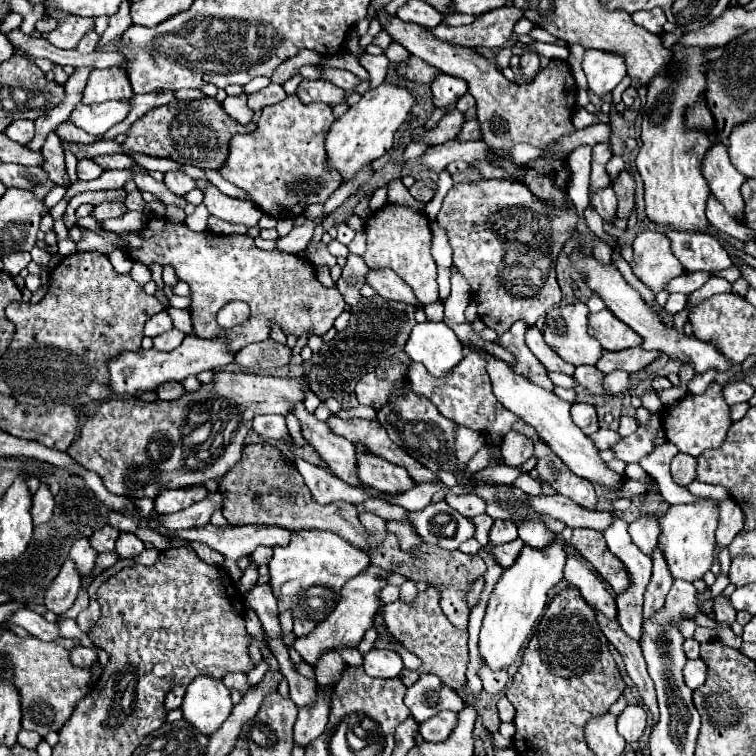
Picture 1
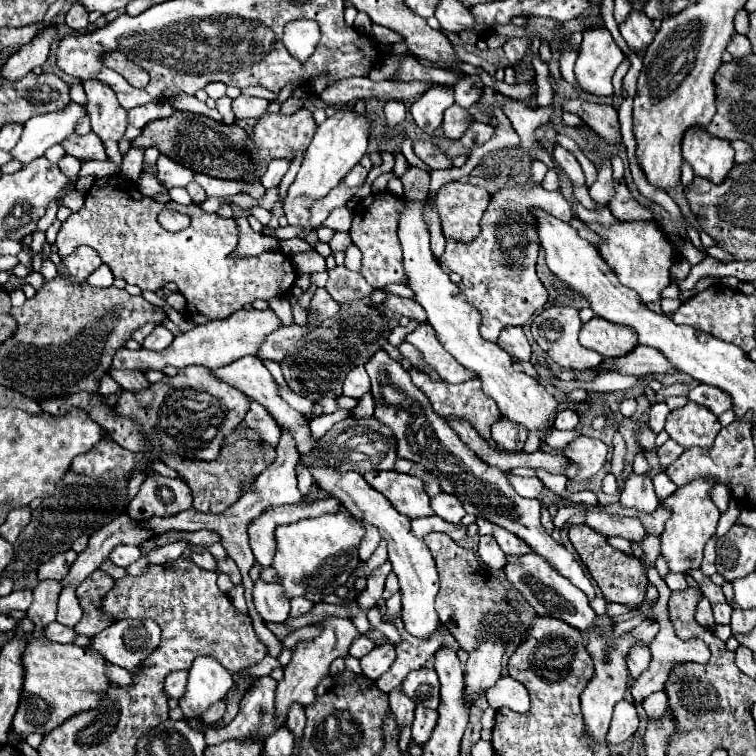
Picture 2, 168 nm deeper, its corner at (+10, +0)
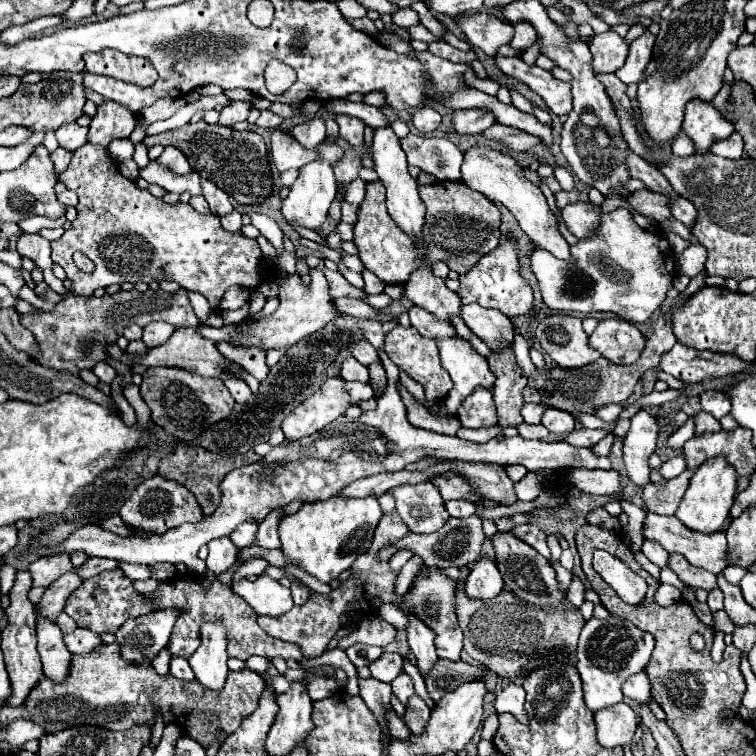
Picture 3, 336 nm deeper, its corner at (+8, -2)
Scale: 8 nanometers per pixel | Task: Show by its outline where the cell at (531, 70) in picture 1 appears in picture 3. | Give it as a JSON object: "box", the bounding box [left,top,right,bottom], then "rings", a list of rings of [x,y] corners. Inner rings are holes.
{"box":[509,22,537,52],"rings":[[[517,22],[517,24],[515,24],[513,40],[511,40],[509,44],[511,44],[511,48],[525,52],[527,48],[531,48],[531,46],[535,44],[535,40],[537,40],[535,28],[533,28],[531,24],[527,24],[527,22]]]}

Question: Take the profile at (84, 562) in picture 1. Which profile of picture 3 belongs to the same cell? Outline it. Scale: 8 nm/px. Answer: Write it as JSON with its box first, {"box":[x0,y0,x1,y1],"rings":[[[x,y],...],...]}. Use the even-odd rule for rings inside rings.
{"box":[29,556,73,588],"rings":[[[43,556],[29,564],[29,572],[33,576],[33,586],[47,588],[51,586],[61,574],[69,572],[73,568],[69,556]]]}

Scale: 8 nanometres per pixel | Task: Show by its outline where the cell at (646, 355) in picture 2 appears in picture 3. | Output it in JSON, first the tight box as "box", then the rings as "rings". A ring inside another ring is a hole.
{"box":[659,344,755,384],"rings":[[[675,344],[669,352],[661,356],[659,370],[683,380],[685,384],[695,384],[709,378],[729,376],[743,370],[751,370],[755,364],[747,364],[733,354],[719,354],[709,350],[693,350],[683,344]]]}

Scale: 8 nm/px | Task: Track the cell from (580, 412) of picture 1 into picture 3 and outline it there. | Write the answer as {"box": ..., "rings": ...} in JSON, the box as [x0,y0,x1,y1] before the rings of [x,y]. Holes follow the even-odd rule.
{"box":[541,408,575,434],"rings":[[[549,408],[545,414],[543,414],[543,420],[541,424],[555,432],[555,434],[565,434],[565,432],[571,432],[575,428],[575,418],[569,414],[569,412],[561,412],[557,408]]]}

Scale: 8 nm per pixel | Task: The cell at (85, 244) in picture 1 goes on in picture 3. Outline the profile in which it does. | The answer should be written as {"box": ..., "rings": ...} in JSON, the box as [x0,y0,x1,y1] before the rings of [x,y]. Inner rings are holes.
{"box":[51,144,277,310],"rings":[[[85,144],[77,152],[73,152],[73,160],[69,168],[59,174],[59,180],[67,184],[67,188],[75,190],[79,194],[79,204],[77,204],[77,218],[73,220],[71,228],[55,242],[51,242],[51,258],[55,264],[59,264],[65,272],[67,278],[73,282],[73,294],[77,296],[93,296],[97,288],[105,288],[111,284],[123,284],[123,282],[161,282],[161,280],[173,280],[185,290],[193,290],[203,294],[213,310],[221,310],[221,300],[227,288],[231,286],[241,286],[247,290],[259,288],[263,282],[269,280],[269,274],[277,274],[275,268],[267,266],[261,248],[257,240],[247,238],[243,232],[227,232],[219,216],[205,216],[193,210],[191,204],[165,204],[163,200],[155,198],[149,190],[141,190],[133,180],[125,178],[117,162],[113,162],[107,156],[107,148],[99,148],[93,144]],[[81,250],[95,262],[95,272],[85,274],[77,270],[73,264],[73,254]]]}

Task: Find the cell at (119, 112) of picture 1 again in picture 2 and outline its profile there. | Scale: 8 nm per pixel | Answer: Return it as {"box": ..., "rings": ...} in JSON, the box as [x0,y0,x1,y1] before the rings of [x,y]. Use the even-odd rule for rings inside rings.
{"box":[11,102,85,164],"rings":[[[71,102],[65,110],[53,114],[41,114],[29,118],[23,126],[23,134],[17,146],[11,150],[13,160],[29,164],[35,158],[41,158],[47,148],[61,144],[75,128],[75,122],[85,116],[85,108]]]}

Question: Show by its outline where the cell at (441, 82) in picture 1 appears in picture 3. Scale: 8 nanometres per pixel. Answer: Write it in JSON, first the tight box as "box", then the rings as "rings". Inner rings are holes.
{"box":[411,106,441,134],"rings":[[[423,106],[423,108],[413,110],[411,122],[419,132],[427,134],[427,132],[433,132],[441,124],[441,114],[429,106]]]}

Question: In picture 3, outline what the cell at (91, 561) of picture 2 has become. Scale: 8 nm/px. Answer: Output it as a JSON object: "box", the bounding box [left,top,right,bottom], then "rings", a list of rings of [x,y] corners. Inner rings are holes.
{"box":[37,568,83,620],"rings":[[[73,568],[73,572],[63,574],[59,580],[55,580],[43,594],[41,602],[37,604],[39,612],[45,614],[49,620],[55,620],[57,614],[65,608],[67,598],[71,596],[71,592],[75,592],[75,588],[79,588],[79,584],[83,582],[83,578],[77,574],[79,568]]]}

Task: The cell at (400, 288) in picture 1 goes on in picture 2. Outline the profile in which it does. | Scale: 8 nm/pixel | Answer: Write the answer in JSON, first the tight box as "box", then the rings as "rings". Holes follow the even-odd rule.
{"box":[385,294,427,324],"rings":[[[387,294],[385,306],[389,306],[389,310],[393,310],[393,312],[399,312],[401,316],[407,316],[409,320],[417,320],[419,324],[427,322],[425,310],[421,310],[421,306],[417,306],[417,302],[413,302],[411,298],[399,298],[399,296]]]}

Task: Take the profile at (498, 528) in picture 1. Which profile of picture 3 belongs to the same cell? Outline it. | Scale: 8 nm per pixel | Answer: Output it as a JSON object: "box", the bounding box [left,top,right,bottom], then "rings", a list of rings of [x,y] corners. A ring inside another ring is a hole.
{"box":[465,558,503,598],"rings":[[[481,558],[471,568],[471,574],[465,584],[465,592],[471,598],[493,598],[503,590],[503,578],[495,564],[495,558]]]}

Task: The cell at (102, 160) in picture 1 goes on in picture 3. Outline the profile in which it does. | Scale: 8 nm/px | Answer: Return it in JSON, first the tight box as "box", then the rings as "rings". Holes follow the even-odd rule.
{"box":[55,122,89,152],"rings":[[[71,122],[71,124],[61,126],[61,128],[55,132],[55,136],[57,136],[57,140],[59,140],[59,144],[61,144],[63,148],[67,148],[69,152],[75,152],[75,150],[81,148],[83,144],[87,144],[87,132],[89,132],[89,128],[81,128],[79,124]]]}

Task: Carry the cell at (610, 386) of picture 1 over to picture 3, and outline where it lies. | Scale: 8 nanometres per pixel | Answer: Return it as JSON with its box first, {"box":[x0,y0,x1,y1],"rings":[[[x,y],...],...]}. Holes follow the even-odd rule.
{"box":[521,403,550,424],"rings":[[[525,403],[523,408],[521,409],[521,415],[523,416],[525,423],[540,424],[542,415],[549,408],[550,406],[543,403]]]}

